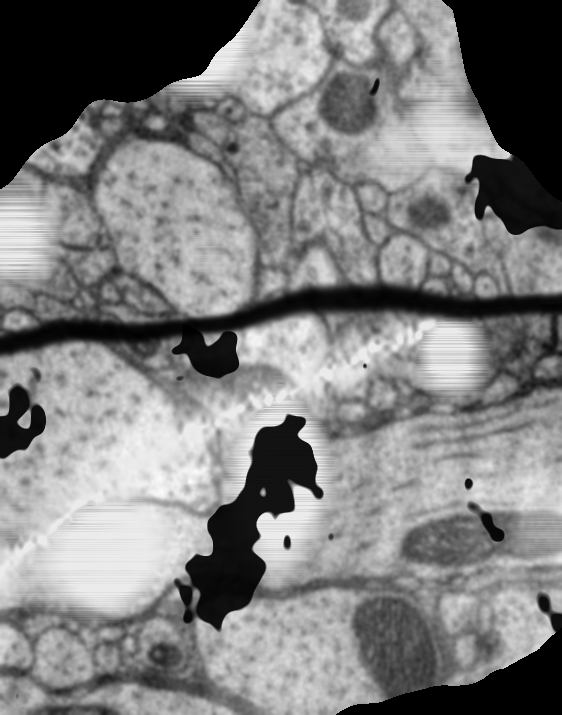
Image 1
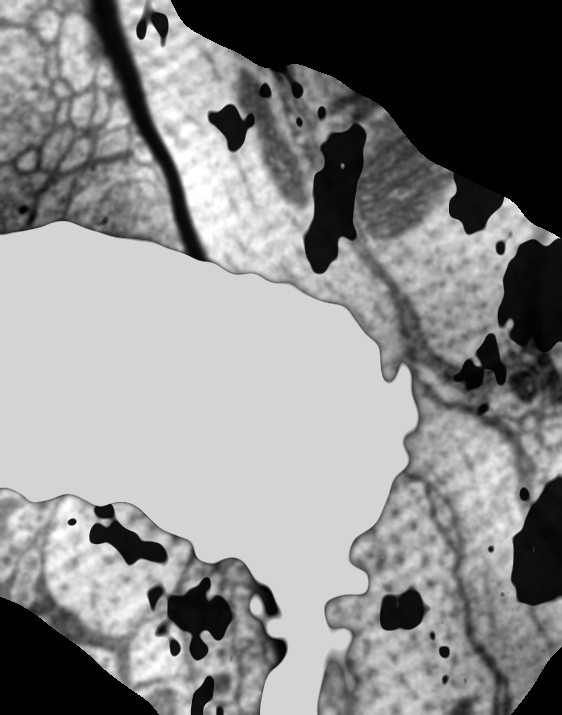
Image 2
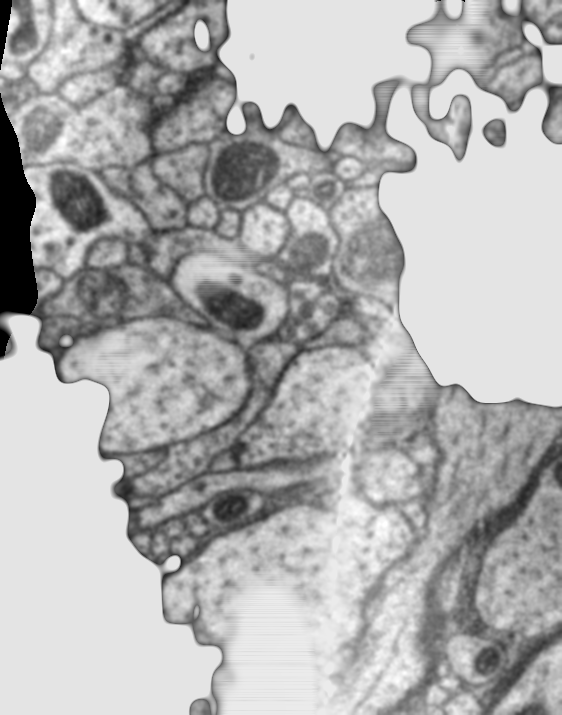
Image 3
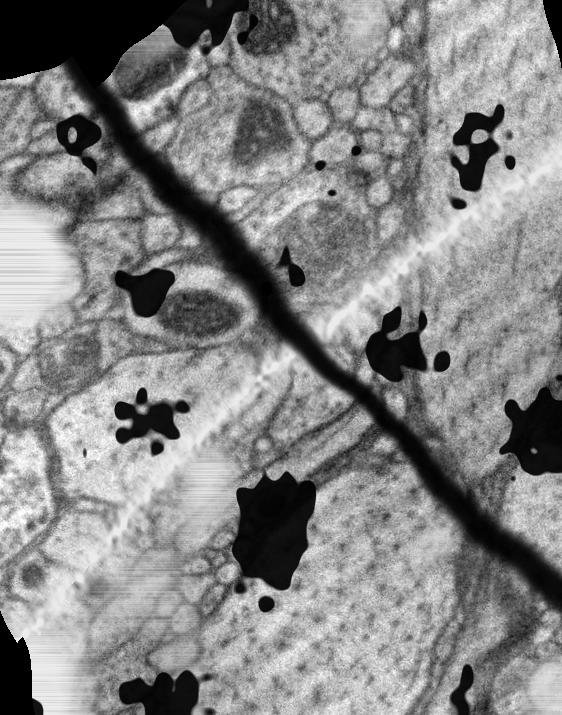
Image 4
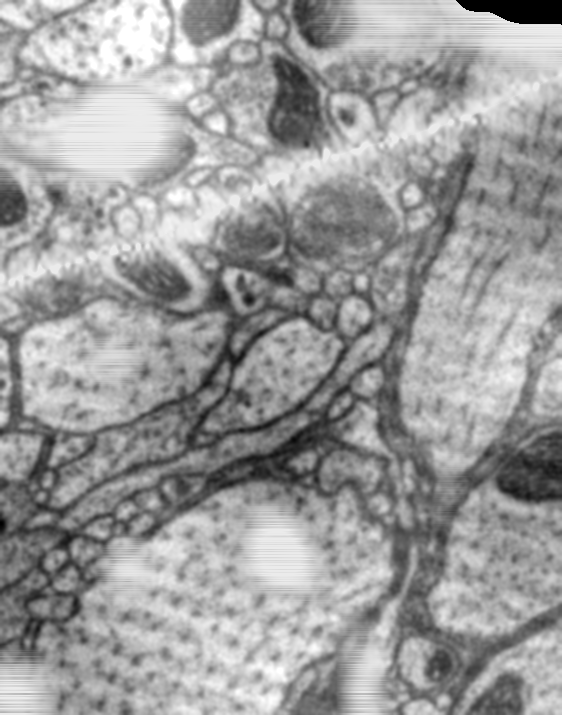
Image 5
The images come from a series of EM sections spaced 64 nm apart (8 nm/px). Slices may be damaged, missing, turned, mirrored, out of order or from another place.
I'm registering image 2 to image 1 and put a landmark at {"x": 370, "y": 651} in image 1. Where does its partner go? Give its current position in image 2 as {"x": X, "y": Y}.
{"x": 424, "y": 201}

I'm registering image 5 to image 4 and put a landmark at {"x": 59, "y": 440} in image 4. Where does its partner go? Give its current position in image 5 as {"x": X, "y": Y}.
{"x": 23, "y": 359}

